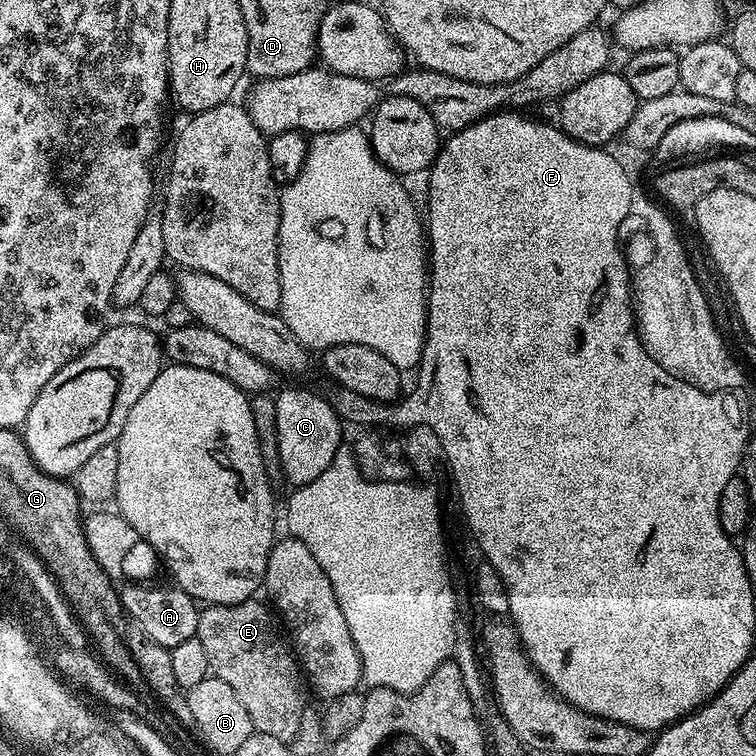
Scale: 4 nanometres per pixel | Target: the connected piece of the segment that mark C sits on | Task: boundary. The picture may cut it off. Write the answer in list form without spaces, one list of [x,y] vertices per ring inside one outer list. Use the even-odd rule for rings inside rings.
[[[284,388],[275,393],[276,413],[278,414],[278,454],[280,455],[280,471],[283,479],[289,480],[292,486],[299,486],[306,482],[314,482],[330,462],[334,462],[334,454],[342,447],[340,428],[342,421],[338,413],[332,409],[331,403],[324,400],[316,392],[308,388]]]

